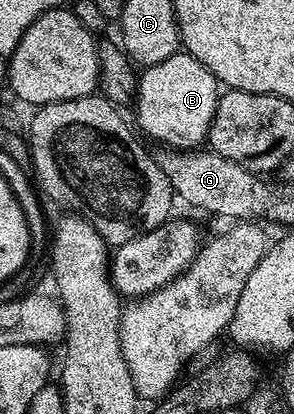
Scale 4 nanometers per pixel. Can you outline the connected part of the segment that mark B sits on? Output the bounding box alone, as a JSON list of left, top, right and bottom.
[136,53,220,150]

